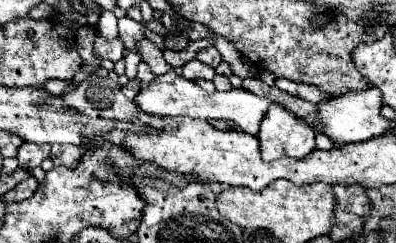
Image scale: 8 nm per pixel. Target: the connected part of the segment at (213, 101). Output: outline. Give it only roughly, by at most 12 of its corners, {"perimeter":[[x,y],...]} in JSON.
{"perimeter":[[168,71],[140,89],[150,115],[230,119],[256,135],[274,103],[244,87],[206,93]]}

